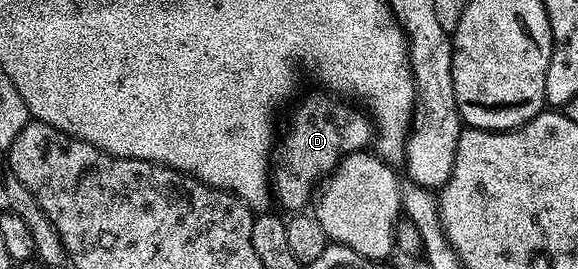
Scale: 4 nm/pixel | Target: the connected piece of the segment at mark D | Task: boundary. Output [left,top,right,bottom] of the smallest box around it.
[270,97,374,212]

